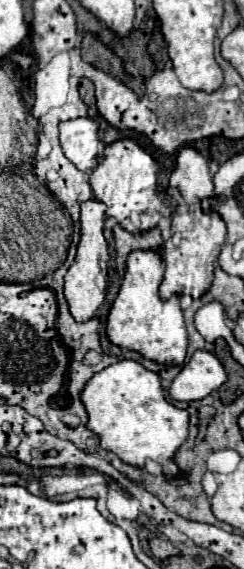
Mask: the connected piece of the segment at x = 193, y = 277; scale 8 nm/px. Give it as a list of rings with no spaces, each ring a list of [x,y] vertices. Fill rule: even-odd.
[[[184,146],[178,152],[176,166],[170,174],[168,194],[176,212],[172,216],[172,238],[164,244],[166,274],[160,286],[160,296],[170,298],[172,294],[190,294],[192,298],[200,298],[212,284],[214,262],[226,242],[226,224],[222,218],[214,214],[214,208],[202,208],[202,200],[214,196],[210,162],[202,152],[190,146]]]

